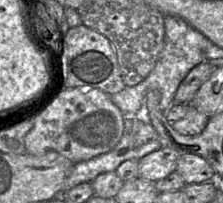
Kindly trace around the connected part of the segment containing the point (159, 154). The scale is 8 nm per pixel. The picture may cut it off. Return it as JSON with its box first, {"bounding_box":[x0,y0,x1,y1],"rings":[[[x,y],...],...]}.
{"bounding_box":[138,147,180,182],"rings":[[[162,147],[138,160],[139,177],[156,182],[176,171],[180,153],[174,148]]]}

